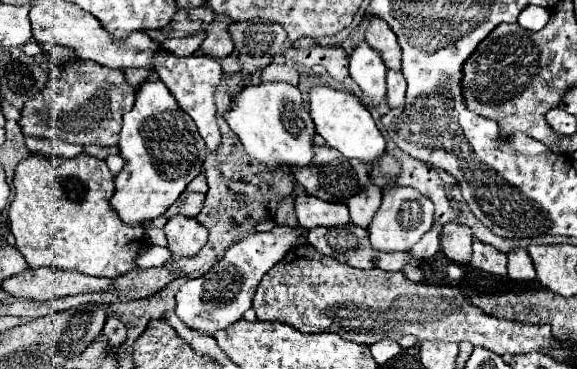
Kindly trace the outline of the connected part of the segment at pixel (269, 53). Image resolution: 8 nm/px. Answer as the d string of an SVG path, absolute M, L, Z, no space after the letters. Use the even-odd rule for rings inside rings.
M238 21L232 23L230 33L234 41L250 41L248 49L238 57L242 61L244 81L250 79L256 67L266 67L272 63L274 55L284 51L286 31L278 23L270 21Z

